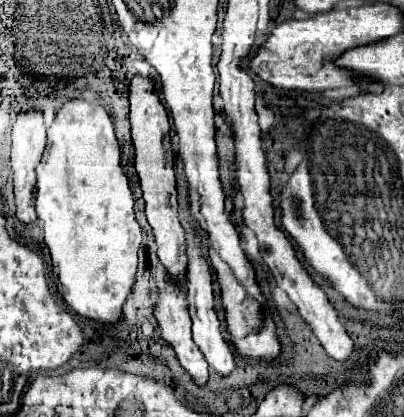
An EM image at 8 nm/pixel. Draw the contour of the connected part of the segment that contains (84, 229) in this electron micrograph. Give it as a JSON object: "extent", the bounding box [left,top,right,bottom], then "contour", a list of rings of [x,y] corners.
{"extent":[37,98,141,324],"contour":[[[71,98],[59,108],[49,126],[47,150],[37,166],[37,216],[43,220],[45,244],[51,252],[57,288],[73,312],[109,324],[121,318],[123,302],[131,294],[141,244],[141,226],[135,220],[133,194],[119,154],[119,142],[107,110],[83,98]]]}

